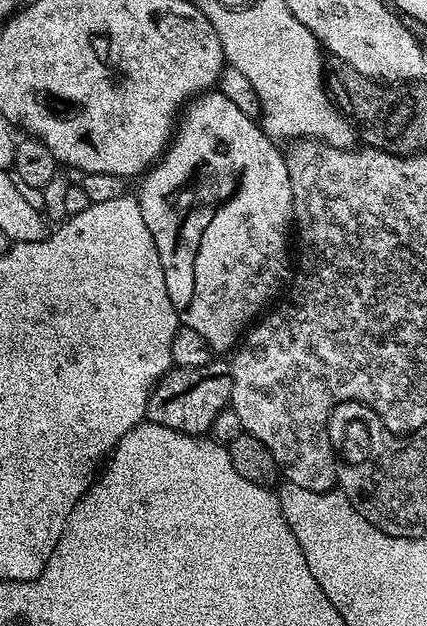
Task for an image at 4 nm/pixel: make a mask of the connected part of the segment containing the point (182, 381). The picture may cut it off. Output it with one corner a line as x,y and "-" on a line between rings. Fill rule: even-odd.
212,361
200,367
175,367
160,377
151,390
146,418
157,425
177,429
186,435
206,436
217,413
228,410
233,393
230,362

